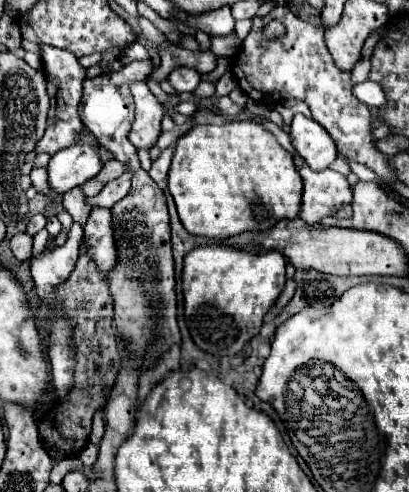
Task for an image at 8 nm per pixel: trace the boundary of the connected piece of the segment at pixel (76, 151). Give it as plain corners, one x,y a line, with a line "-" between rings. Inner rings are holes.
74,145
58,151
48,163
48,185
52,193
66,193
102,169
98,147

